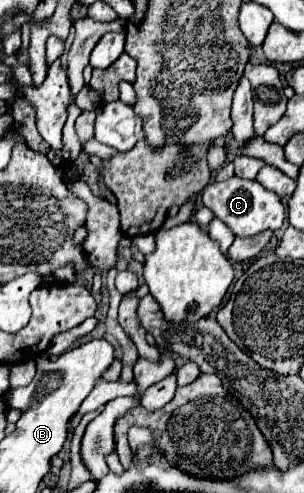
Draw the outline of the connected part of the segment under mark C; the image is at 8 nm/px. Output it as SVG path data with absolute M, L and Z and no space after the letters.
M230 177L228 181L222 181L222 183L214 181L202 191L202 203L222 223L226 223L232 229L232 233L238 237L252 237L252 235L258 235L266 229L276 231L282 227L284 217L286 217L286 207L278 199L278 195L264 189L258 181L250 181L250 179Z

